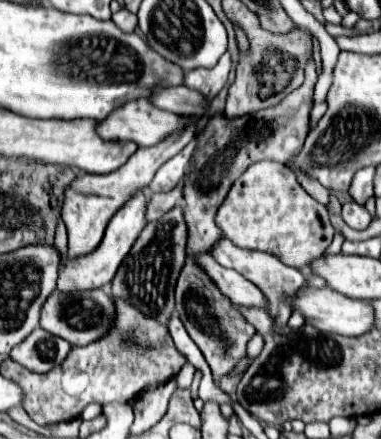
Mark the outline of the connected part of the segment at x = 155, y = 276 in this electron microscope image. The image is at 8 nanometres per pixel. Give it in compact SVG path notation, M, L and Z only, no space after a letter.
M181 207L171 209L159 221L147 223L131 253L119 265L113 281L111 281L111 295L135 305L147 317L155 317L161 325L167 325L175 307L173 307L173 289L175 281L185 265L185 245L187 245L187 227L183 221Z

